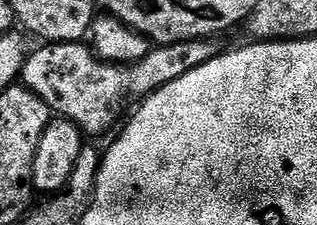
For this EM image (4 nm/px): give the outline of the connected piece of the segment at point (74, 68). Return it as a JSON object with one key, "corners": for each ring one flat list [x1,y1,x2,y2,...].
{"corners":[[203,37,156,45,149,48,145,57,131,63,102,61,91,44,84,41,44,43,39,46,41,49,33,48,29,52,18,81,25,89,38,95,38,99,42,99,57,118,73,121,81,133,92,138,106,132,119,119,124,104,131,97,149,97,155,89,174,83,174,79,182,79,186,71,194,71,194,67,219,57,226,49,222,42,220,37]]}

